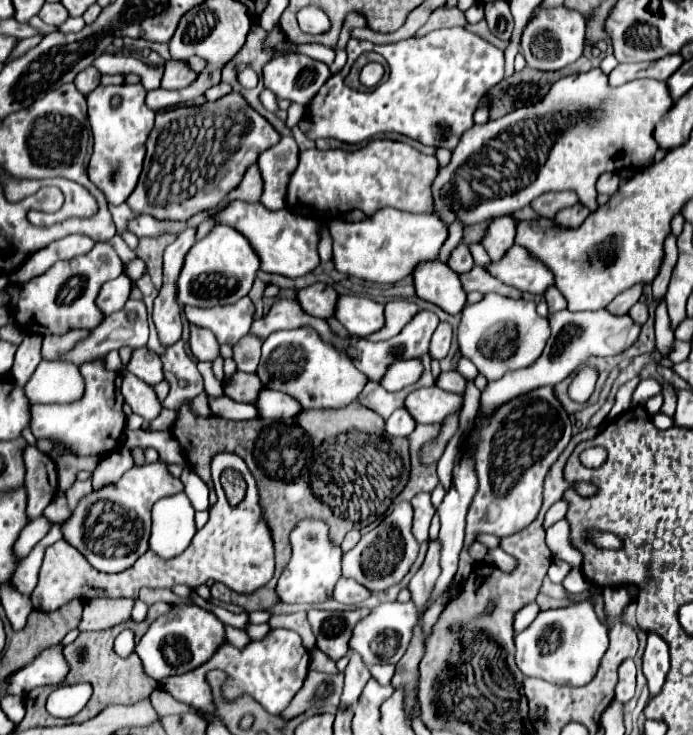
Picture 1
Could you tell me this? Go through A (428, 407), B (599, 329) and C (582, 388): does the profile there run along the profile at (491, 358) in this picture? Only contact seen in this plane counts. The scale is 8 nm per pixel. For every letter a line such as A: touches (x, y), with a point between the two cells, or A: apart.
A: apart
B: touches (535, 361)
C: apart

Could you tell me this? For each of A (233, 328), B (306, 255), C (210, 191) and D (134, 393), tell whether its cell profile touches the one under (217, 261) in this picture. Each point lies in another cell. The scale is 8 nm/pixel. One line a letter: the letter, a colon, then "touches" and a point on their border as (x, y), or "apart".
A: touches (215, 305)
B: touches (246, 239)
C: apart
D: apart

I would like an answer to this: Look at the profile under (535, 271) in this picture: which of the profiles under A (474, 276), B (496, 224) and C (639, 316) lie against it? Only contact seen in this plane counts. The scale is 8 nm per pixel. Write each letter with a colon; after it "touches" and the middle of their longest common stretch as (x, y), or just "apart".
A: touches (502, 281)
B: touches (504, 253)
C: apart

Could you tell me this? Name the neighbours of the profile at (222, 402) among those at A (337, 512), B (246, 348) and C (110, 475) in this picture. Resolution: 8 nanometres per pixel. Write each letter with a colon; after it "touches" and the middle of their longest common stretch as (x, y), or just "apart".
A: touches (233, 419)
B: apart
C: apart

